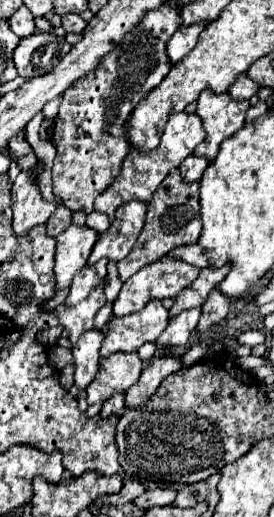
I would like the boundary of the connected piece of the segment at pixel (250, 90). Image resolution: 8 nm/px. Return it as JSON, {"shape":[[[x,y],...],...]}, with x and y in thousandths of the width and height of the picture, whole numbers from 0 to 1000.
{"shape":[[[883,141],[869,153],[861,153],[861,161],[847,164],[847,172],[832,176],[854,191],[912,191],[920,184],[934,184],[942,180],[942,164],[920,157],[920,153],[905,153],[898,149],[898,141]]]}

